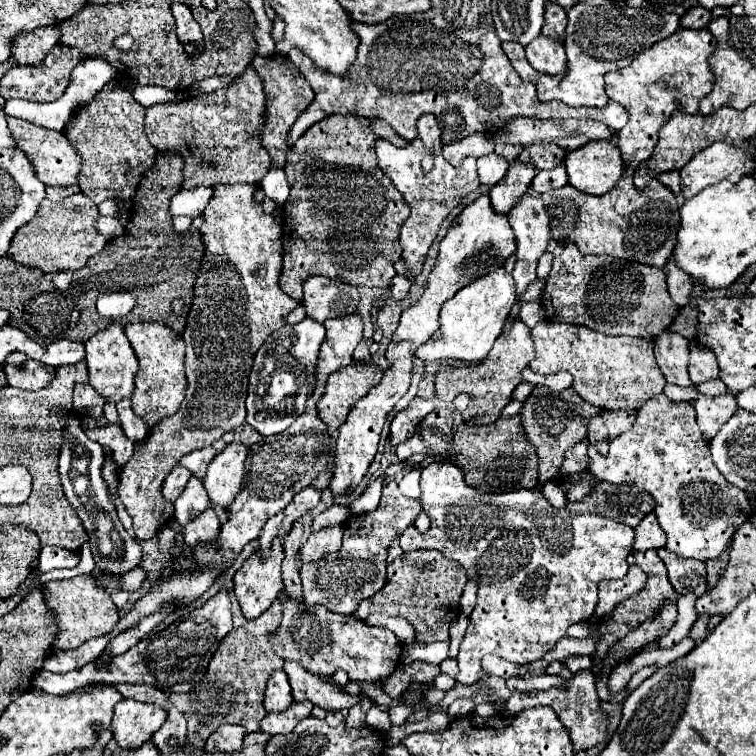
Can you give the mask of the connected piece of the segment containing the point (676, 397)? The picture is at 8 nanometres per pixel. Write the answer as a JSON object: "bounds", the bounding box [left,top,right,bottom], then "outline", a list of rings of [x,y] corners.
{"bounds":[663,385,697,401],"outline":[[[667,385],[665,391],[663,391],[671,401],[683,401],[683,399],[695,399],[697,397],[697,391],[693,389],[683,389],[677,385]]]}

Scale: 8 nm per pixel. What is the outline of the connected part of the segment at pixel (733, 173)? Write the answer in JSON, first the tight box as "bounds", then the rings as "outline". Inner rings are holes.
{"bounds":[681,141,755,199],"outline":[[[715,141],[709,149],[693,155],[693,161],[681,169],[681,195],[685,199],[695,197],[707,185],[719,183],[723,179],[737,183],[743,175],[753,173],[755,159],[723,141]]]}

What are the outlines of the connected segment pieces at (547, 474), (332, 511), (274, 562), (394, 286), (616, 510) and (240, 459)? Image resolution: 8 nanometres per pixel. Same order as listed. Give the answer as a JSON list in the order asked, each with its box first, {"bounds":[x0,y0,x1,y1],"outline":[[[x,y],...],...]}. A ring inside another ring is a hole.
[{"bounds":[519,385,599,481],"outline":[[[535,385],[531,395],[525,399],[519,415],[521,415],[521,429],[525,433],[525,439],[535,447],[539,459],[539,479],[549,481],[553,475],[557,475],[563,463],[563,453],[581,439],[587,439],[585,423],[597,413],[599,409],[583,401],[571,387],[557,395],[551,393],[551,389],[545,385]]]},{"bounds":[313,505,349,531],"outline":[[[331,505],[329,509],[325,509],[321,515],[317,515],[313,519],[313,531],[321,529],[321,527],[331,527],[331,525],[341,525],[349,515],[349,507],[347,505]]]},{"bounds":[233,541,283,619],"outline":[[[275,541],[273,549],[269,549],[267,559],[263,559],[261,553],[253,551],[253,555],[235,573],[233,591],[247,619],[257,619],[283,591],[281,561],[283,541]]]},{"bounds":[387,275,411,301],"outline":[[[395,275],[393,281],[391,281],[391,285],[387,287],[387,291],[389,291],[389,297],[391,297],[393,301],[401,301],[401,299],[407,297],[409,287],[411,287],[411,283],[407,281],[407,277],[403,277],[403,275]]]},{"bounds":[565,481,655,529],"outline":[[[603,481],[583,501],[567,503],[565,511],[577,515],[593,513],[635,529],[645,517],[645,513],[653,511],[653,507],[655,501],[649,497],[649,493],[639,491],[633,485],[613,485]]]},{"bounds":[203,441,247,509],"outline":[[[231,441],[217,457],[209,463],[209,469],[203,477],[209,499],[223,509],[227,509],[233,497],[241,489],[241,481],[245,475],[245,457],[247,447],[239,441]]]}]

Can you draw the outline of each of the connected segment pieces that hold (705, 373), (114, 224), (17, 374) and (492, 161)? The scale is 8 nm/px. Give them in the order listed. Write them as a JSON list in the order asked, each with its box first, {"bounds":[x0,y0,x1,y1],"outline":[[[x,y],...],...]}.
[{"bounds":[689,343,719,383],"outline":[[[691,343],[691,359],[689,359],[689,375],[693,383],[703,383],[719,377],[719,368],[715,355],[704,345]]]},{"bounds":[95,217,125,241],"outline":[[[99,217],[99,219],[95,221],[95,229],[97,229],[107,241],[111,241],[111,239],[119,237],[125,227],[117,221],[117,217]]]},{"bounds":[5,359,55,391],"outline":[[[27,359],[21,367],[7,363],[5,375],[7,375],[7,383],[11,387],[25,389],[25,391],[39,391],[39,389],[49,387],[49,383],[53,381],[55,369],[49,365],[41,365],[37,361]]]},{"bounds":[477,153,507,185],"outline":[[[487,153],[485,157],[477,159],[477,169],[479,169],[479,179],[483,185],[495,185],[507,171],[507,161],[499,153]]]}]

